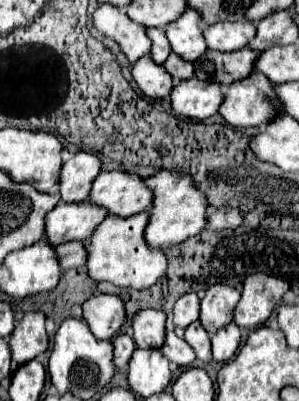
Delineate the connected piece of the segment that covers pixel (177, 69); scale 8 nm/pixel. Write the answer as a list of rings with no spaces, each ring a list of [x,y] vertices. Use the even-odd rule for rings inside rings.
[[[171,53],[169,59],[163,63],[163,67],[173,75],[175,81],[189,79],[195,75],[195,65],[189,61],[181,61],[181,57],[177,57],[177,53]]]

